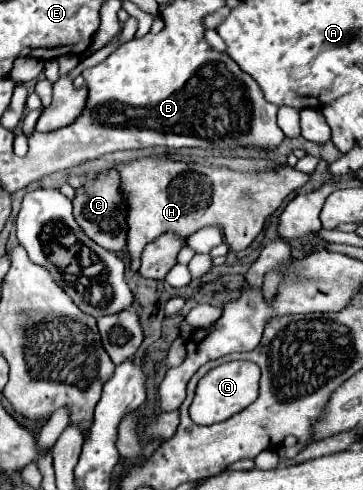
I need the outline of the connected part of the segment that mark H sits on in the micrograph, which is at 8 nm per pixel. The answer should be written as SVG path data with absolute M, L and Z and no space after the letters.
M140 157L114 163L120 175L120 195L128 207L126 251L132 259L132 271L140 265L142 249L162 233L174 233L188 239L204 227L220 227L228 247L234 253L244 251L264 229L266 219L282 205L282 201L310 181L292 167L272 171L232 171L210 163L176 161L168 157Z

